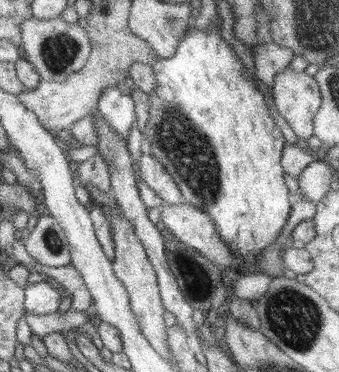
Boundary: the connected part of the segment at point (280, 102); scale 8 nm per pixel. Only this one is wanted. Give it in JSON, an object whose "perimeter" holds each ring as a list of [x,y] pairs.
{"perimeter":[[[287,67],[275,76],[271,94],[277,111],[285,118],[298,137],[307,140],[314,135],[314,115],[322,105],[322,95],[314,77],[307,75],[305,71],[291,71],[290,67]]]}

